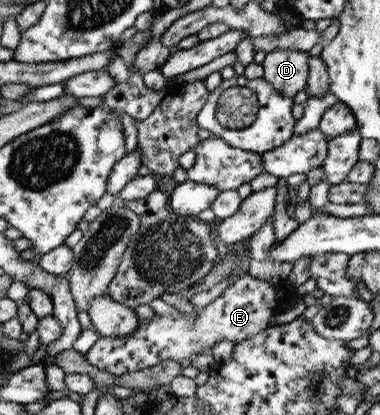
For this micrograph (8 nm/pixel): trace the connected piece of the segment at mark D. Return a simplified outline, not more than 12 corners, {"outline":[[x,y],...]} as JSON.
{"outline":[[265,53],[262,78],[282,95],[305,90],[308,53]]}

